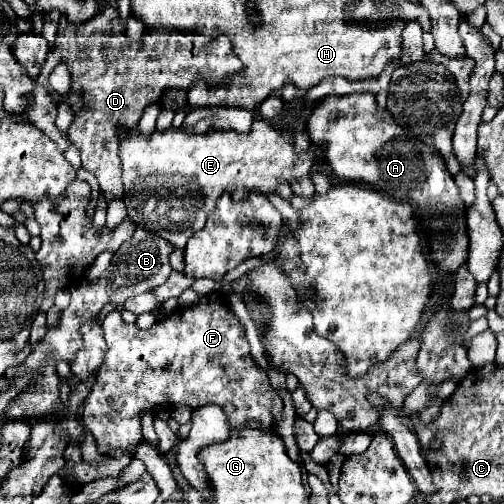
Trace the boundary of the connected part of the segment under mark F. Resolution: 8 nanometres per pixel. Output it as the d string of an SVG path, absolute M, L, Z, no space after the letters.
M204 297L204 299L200 301L200 305L194 307L194 309L178 309L176 313L168 315L164 321L158 321L156 325L152 325L150 329L138 329L134 323L124 323L122 317L120 317L120 311L112 311L112 313L106 315L106 319L104 319L104 323L102 323L102 331L104 331L104 339L106 339L108 351L106 351L102 369L100 369L98 375L96 375L96 383L94 383L90 395L88 395L86 401L84 401L86 409L82 411L82 419L84 419L84 423L86 423L86 429L94 435L100 453L102 453L102 451L110 451L110 447L122 449L122 451L134 451L134 447L138 445L140 413L142 413L144 407L158 407L158 405L160 405L160 407L164 407L164 405L166 405L166 407L176 407L176 405L188 405L188 407L192 407L192 409L198 409L198 407L202 407L202 405L206 405L206 403L216 403L216 405L220 405L220 407L224 409L224 413L226 413L226 417L228 417L228 423L232 425L232 431L246 429L250 421L258 421L260 427L262 427L260 431L272 431L272 427L278 425L278 421L282 419L282 409L284 409L282 399L280 399L278 393L272 389L272 385L270 385L270 381L268 381L268 375L254 363L254 359L252 359L252 355L250 355L248 341L244 339L244 328L240 325L238 317L232 313L229 306L226 306L227 304L220 303L216 305L212 299L218 299L218 297Z

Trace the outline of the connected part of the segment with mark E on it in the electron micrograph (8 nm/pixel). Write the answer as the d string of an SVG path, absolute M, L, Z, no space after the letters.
M254 119L248 135L216 127L210 127L204 135L194 135L186 127L172 125L164 131L154 129L152 135L142 135L138 127L118 127L118 141L128 217L178 249L184 249L186 241L204 229L208 213L226 187L231 187L227 191L235 202L246 200L254 191L270 195L276 191L278 179L306 177L320 157L316 151L296 153L294 137L264 119Z

